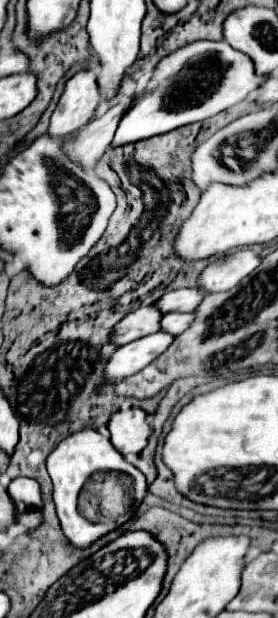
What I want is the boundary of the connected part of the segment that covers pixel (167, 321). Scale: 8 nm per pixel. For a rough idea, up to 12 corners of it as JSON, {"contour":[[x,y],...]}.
{"contour":[[167,313],[163,331],[179,335],[189,329],[195,313]]}

